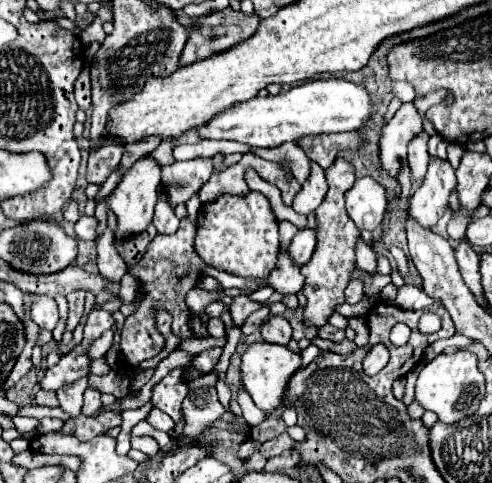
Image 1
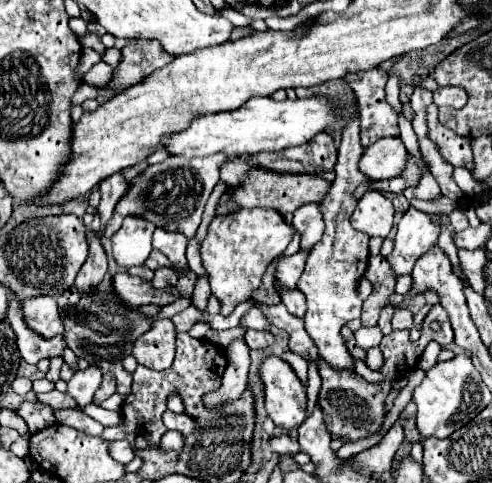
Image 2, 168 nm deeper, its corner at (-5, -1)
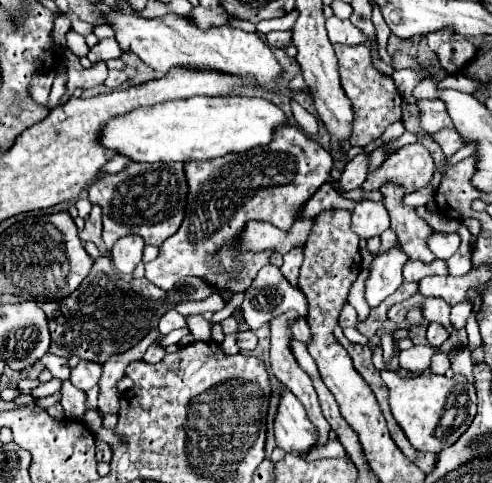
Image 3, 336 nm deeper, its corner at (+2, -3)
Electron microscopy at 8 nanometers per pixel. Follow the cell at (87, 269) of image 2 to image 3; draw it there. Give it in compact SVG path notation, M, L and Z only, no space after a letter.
M98 205L92 207L90 211L90 217L86 221L86 227L80 231L80 239L86 239L86 241L92 241L102 253L106 251L104 243L102 243L102 209Z

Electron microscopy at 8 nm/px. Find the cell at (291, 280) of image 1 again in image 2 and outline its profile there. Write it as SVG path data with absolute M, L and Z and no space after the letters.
M275 281L275 289L279 291L279 295L281 295L281 301L283 301L283 305L289 309L289 313L293 313L293 315L297 315L297 317L303 317L303 313L305 313L305 301L303 301L303 293L295 287L295 289L285 289L283 291L283 287Z

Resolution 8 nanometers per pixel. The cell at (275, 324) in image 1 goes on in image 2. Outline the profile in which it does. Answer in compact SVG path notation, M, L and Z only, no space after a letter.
M247 331L247 345L249 349L265 349L269 345L273 345L275 335L271 331Z

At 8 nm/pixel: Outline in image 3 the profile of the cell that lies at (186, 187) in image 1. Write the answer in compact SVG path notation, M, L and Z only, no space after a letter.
M130 163L116 175L104 175L88 187L90 203L102 207L102 239L108 249L124 235L140 235L146 245L162 245L184 219L186 177L182 163Z

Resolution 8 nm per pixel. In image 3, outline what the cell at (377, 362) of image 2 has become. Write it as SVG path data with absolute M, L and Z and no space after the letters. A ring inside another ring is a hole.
M382 370L380 376L388 387L392 417L396 423L400 423L404 435L416 451L438 453L444 447L450 447L470 427L472 417L476 415L476 389L462 375L454 375L450 379L444 375L420 375L416 379L402 379L395 372ZM450 409L456 409L456 413L464 411L464 417L456 419L454 413L452 419L444 419Z

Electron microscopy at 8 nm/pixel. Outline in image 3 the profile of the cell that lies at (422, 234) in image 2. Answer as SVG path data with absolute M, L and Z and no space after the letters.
M392 249L386 255L374 257L370 263L370 275L366 279L366 303L370 307L378 307L402 285L402 267L406 259L408 257L402 249Z

